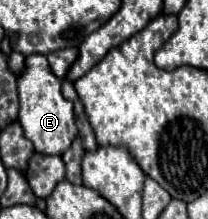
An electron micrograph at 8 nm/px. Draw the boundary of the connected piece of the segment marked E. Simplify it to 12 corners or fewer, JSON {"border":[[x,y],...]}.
{"border":[[41,53],[19,77],[19,123],[35,151],[77,135],[73,103]]}

